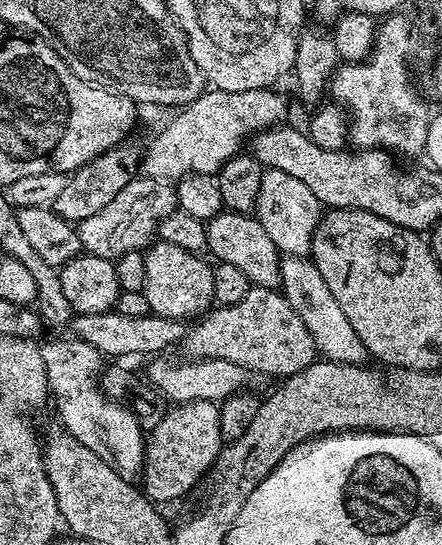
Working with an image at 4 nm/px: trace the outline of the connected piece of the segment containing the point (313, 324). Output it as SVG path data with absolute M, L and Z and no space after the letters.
M298 254L281 257L279 289L290 308L302 316L302 324L306 324L321 359L358 366L369 357L368 349L358 340L358 332L350 328L350 320L346 320L338 300L330 296L330 288L326 288L326 280L322 280L322 272L318 272L311 257Z

